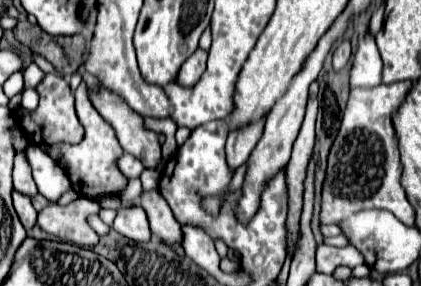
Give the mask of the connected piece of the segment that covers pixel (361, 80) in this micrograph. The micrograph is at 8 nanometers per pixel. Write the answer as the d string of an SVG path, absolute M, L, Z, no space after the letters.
M367 34L355 54L351 68L351 86L377 86L381 84L381 56L375 46L375 40Z

